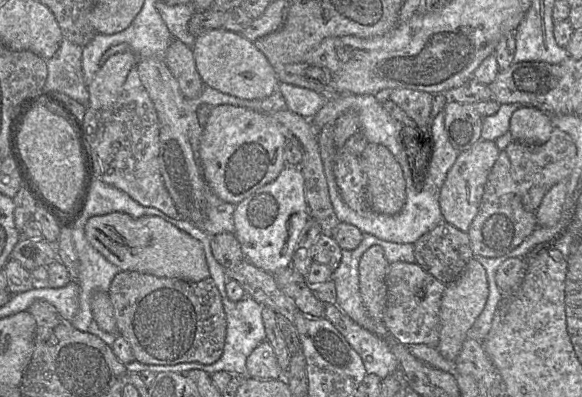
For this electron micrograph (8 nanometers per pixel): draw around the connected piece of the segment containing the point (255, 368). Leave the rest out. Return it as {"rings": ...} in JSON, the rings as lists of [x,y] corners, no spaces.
{"rings":[[[268,341],[260,343],[248,356],[246,361],[247,376],[258,379],[281,379],[282,369],[278,363],[277,357],[271,344]]]}

